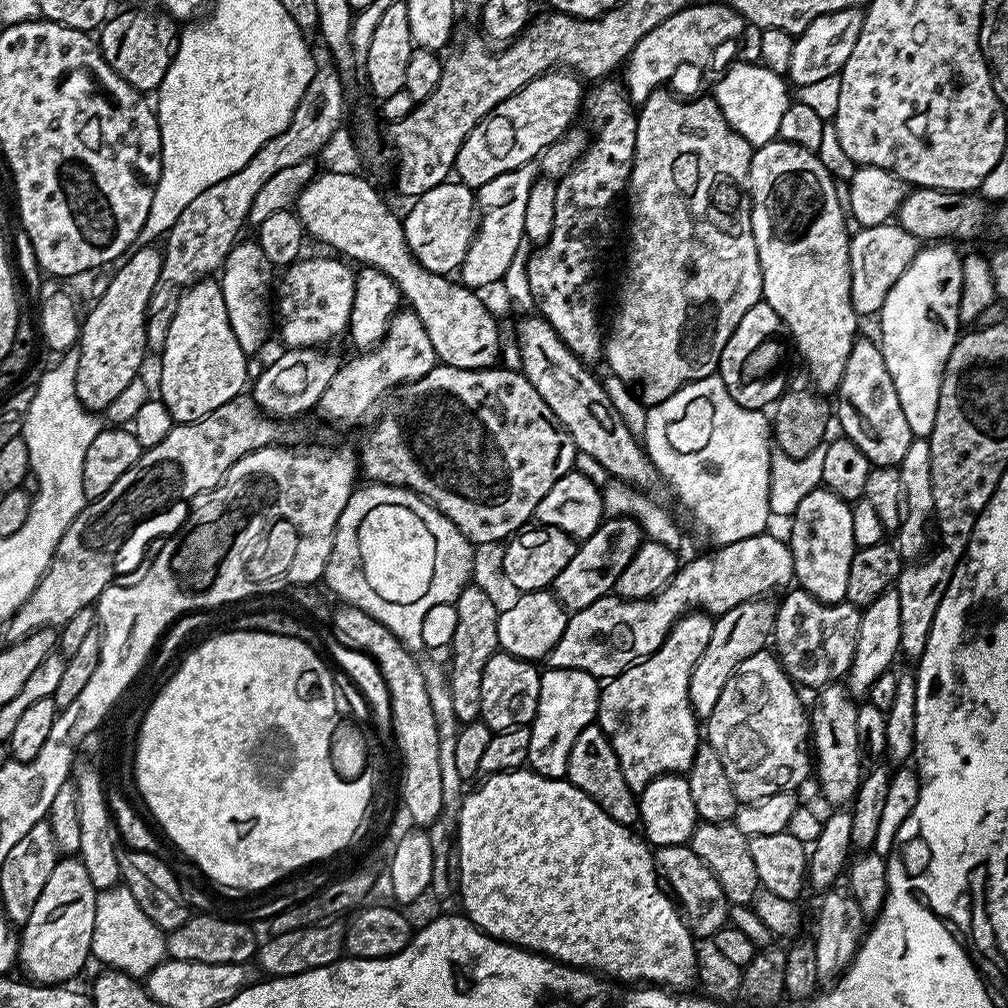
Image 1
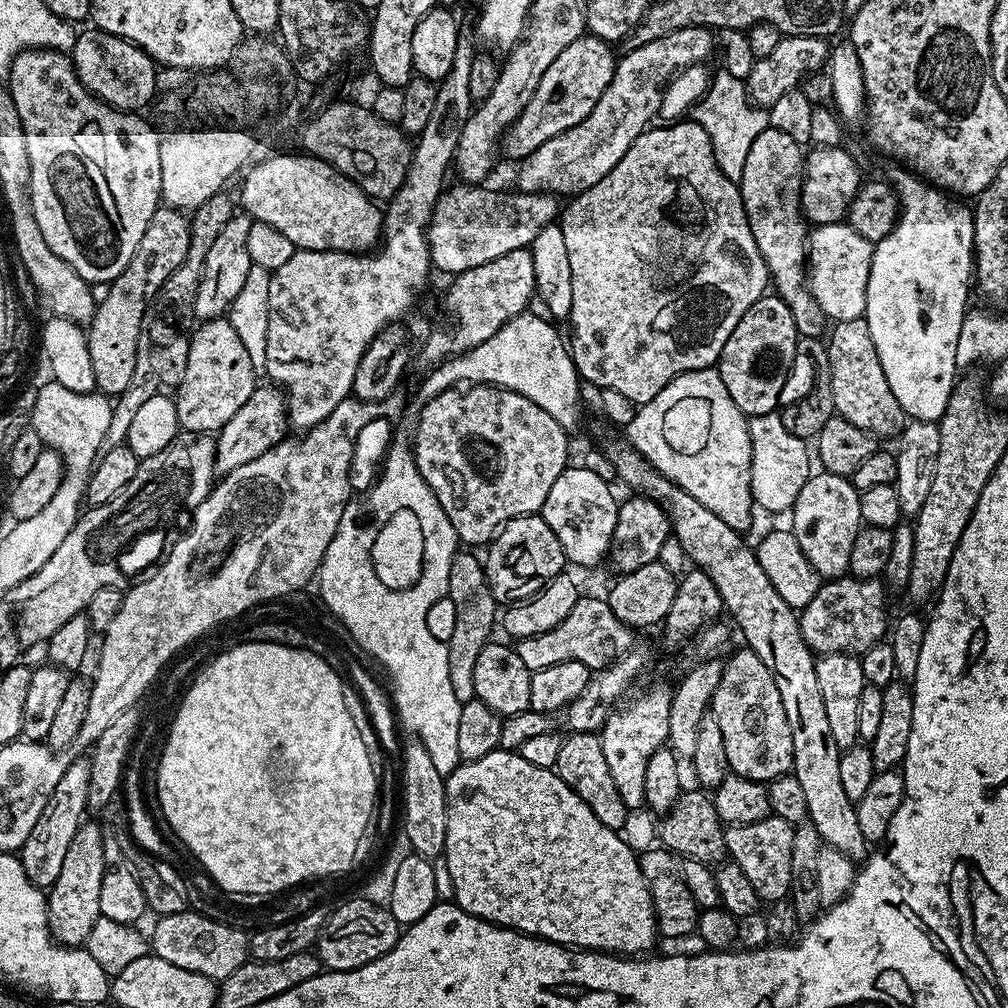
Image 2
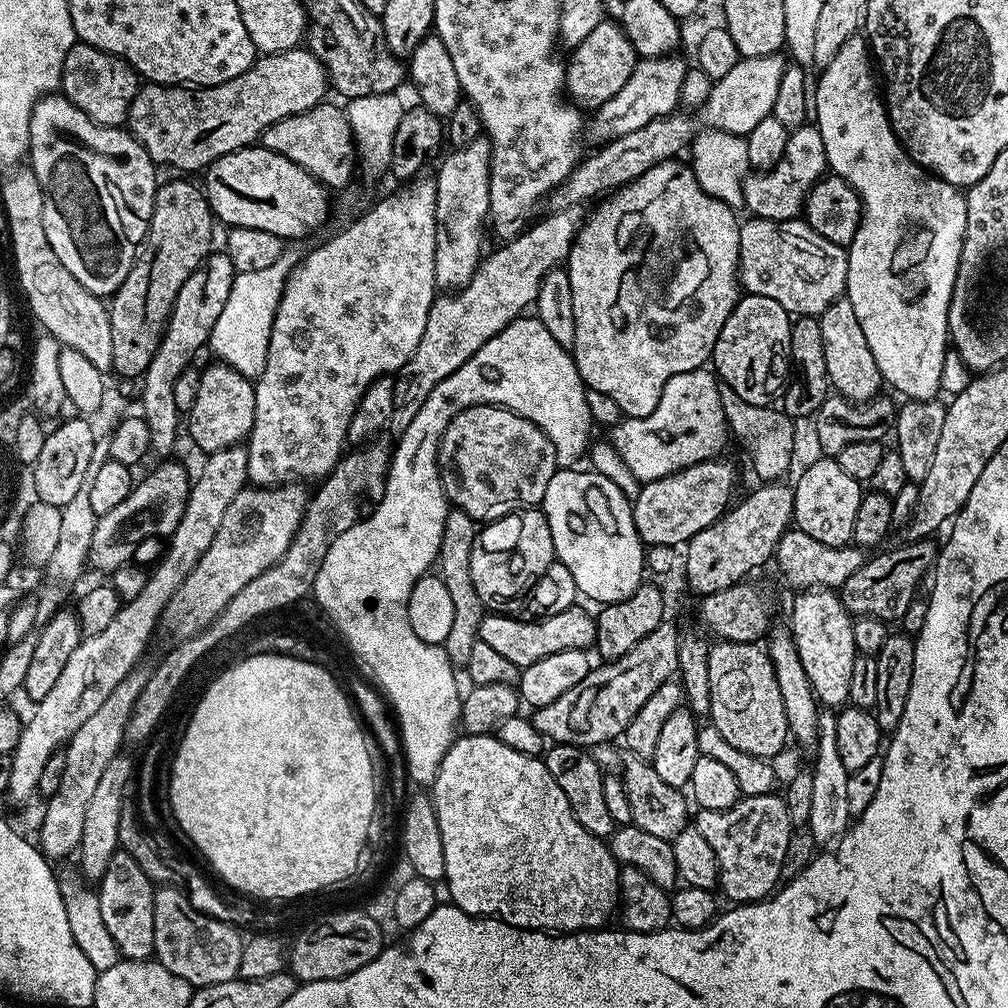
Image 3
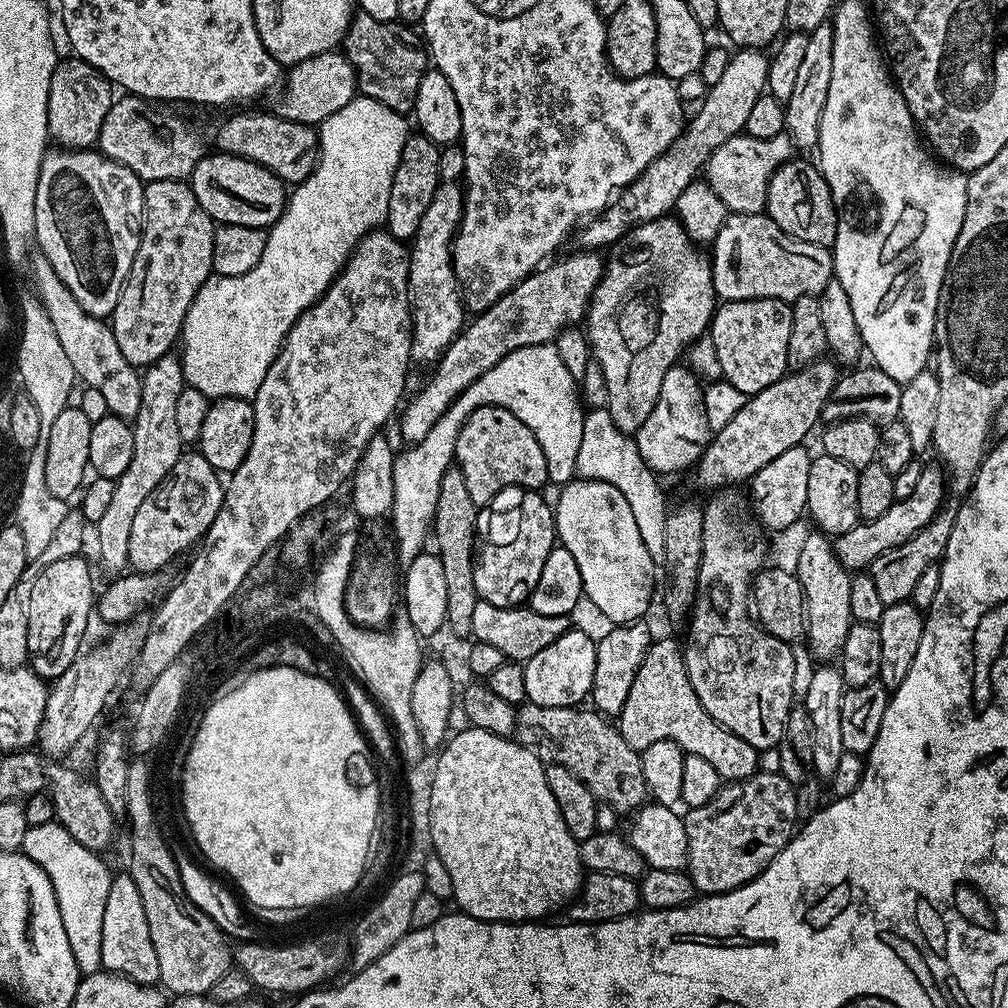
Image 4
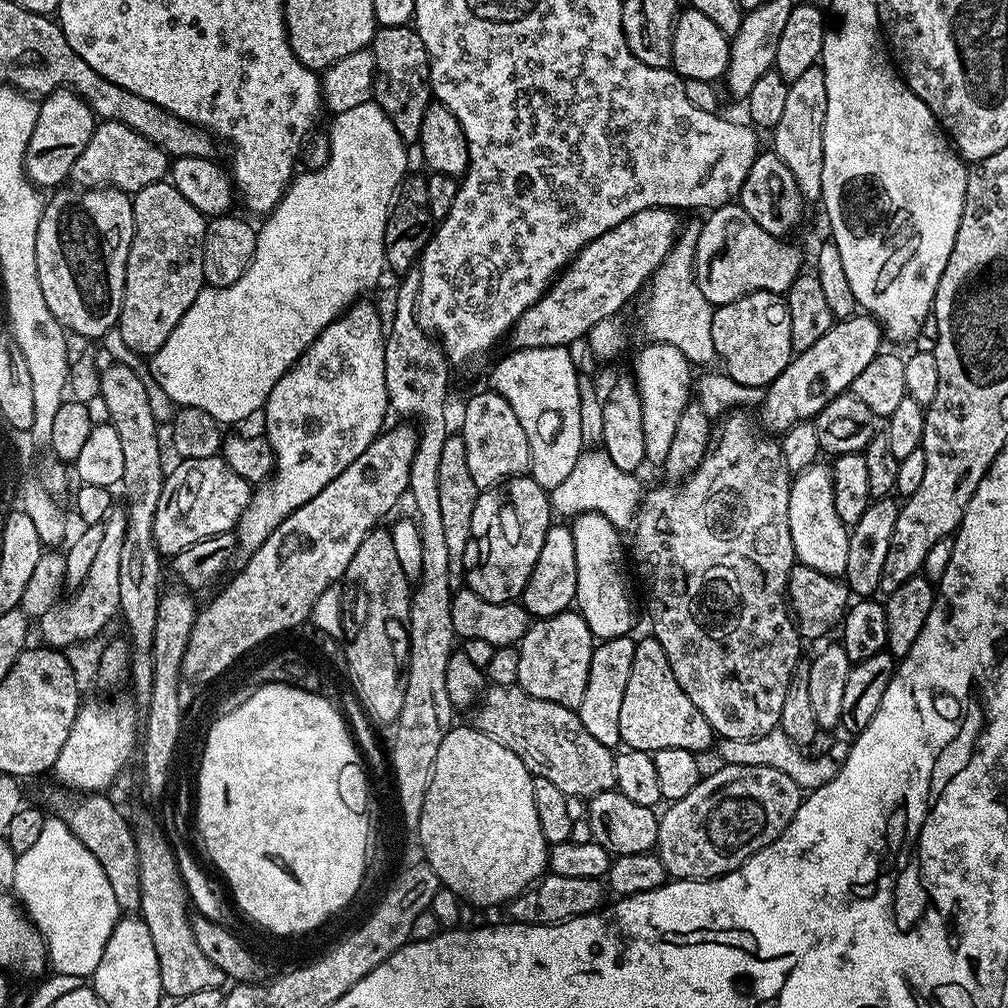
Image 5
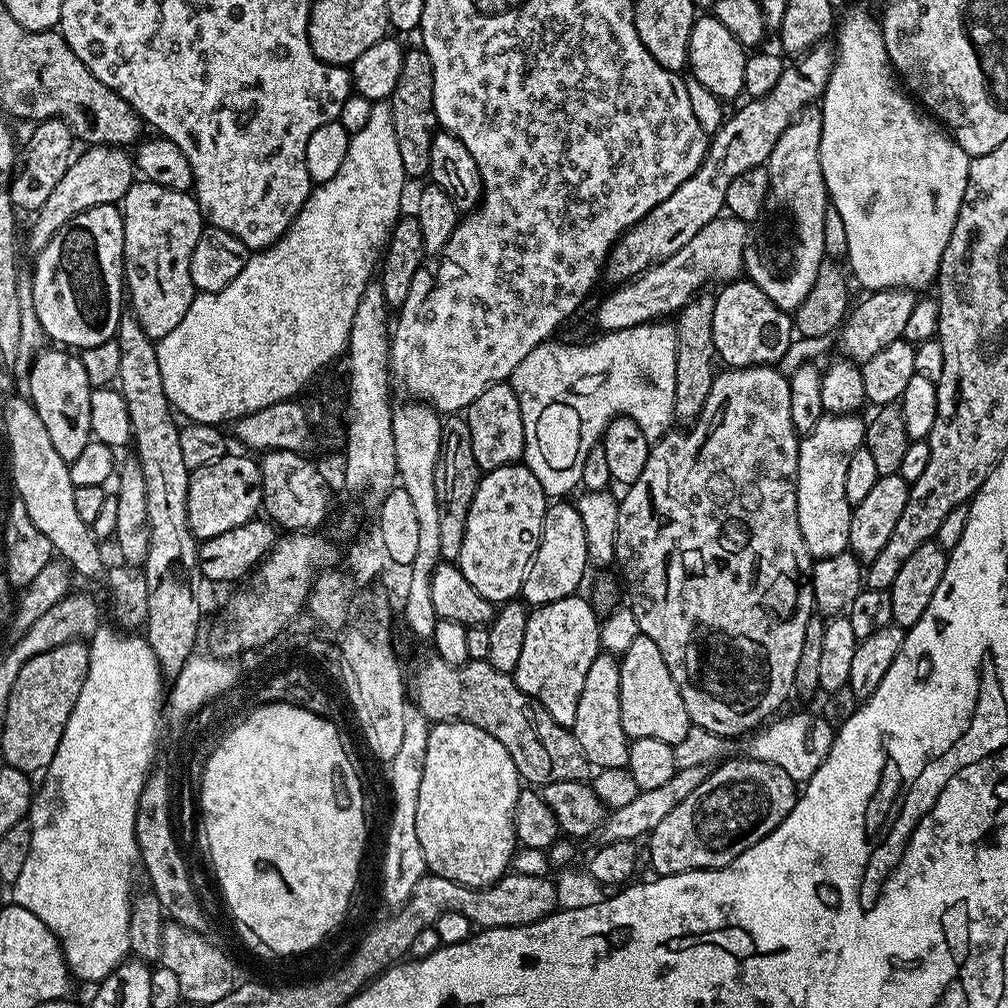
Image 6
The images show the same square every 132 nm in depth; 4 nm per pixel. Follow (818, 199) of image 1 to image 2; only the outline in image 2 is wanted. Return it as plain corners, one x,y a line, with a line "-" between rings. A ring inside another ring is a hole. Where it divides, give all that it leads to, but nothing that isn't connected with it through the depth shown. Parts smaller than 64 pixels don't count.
769,126
762,130
750,147
738,183
746,218
750,222
754,242
758,242
758,250
768,267
775,295
781,296
786,306
790,306
797,333
804,338
816,338
821,335
820,331
825,331
826,317
806,283
806,241
810,228
798,199
804,182
805,159
806,152
801,144
782,134
782,130

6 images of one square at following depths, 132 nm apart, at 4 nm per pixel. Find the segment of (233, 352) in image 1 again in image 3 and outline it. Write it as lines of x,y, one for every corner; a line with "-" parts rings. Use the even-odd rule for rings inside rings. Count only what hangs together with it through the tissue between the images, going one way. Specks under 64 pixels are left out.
212,362
208,369
205,367
200,373
198,398
194,398
194,406
186,413
186,428
188,424
193,442
204,454
211,454
231,444
241,443
247,437
252,430
255,409
255,383
228,364

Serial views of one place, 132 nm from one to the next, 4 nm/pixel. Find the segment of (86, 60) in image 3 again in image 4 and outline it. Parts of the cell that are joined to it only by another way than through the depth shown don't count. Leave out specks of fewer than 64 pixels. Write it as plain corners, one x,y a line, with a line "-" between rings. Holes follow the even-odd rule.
61,59
50,78
48,135
64,150
88,150
99,141
102,121
114,99
113,85
85,60
-
113,92
113,93
112,93

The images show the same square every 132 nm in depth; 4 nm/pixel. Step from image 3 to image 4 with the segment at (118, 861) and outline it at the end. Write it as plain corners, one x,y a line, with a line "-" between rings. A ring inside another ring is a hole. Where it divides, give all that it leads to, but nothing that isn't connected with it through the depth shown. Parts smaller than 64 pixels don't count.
127,874
113,875
110,894
106,894
106,910
102,914
101,965
118,976
127,976
138,984
155,985
158,974
158,954
154,954
154,942
150,942
150,926
146,926
146,909
142,906
142,894
134,886
134,878

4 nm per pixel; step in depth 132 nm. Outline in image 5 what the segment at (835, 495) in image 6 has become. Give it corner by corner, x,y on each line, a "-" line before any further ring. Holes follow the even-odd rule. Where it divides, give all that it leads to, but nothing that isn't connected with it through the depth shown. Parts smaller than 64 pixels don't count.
817,462
791,477
790,490
790,538
794,542
797,561
810,570
818,570
827,576
843,577
846,557
850,554
849,525
838,518
838,506
834,506
834,482
827,463

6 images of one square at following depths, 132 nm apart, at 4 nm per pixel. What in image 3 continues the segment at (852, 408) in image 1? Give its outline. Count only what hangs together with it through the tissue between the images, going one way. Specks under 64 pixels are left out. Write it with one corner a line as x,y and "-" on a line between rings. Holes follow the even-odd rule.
847,298
835,300
825,312
820,313
818,319
822,326
822,346
826,350
829,385
839,395
857,404
865,404
881,395
885,387
884,375
878,370
878,362
874,362
870,342
866,342
866,334
862,334
862,322
858,322
852,303

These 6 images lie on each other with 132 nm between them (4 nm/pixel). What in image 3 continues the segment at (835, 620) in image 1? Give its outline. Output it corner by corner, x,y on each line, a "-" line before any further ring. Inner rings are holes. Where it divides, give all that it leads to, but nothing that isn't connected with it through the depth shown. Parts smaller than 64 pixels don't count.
931,539
927,540
914,540
911,542
904,542
904,545
901,546
901,548
892,548
889,550
889,552
881,551
879,554
881,556
876,556
873,558
865,559
864,564
861,568
858,570
854,570
854,574
850,574
850,578
846,578
846,582
842,585
841,588
838,590
838,595
840,600
844,604
844,608
846,611
852,613
853,617
859,618
862,616
873,616
874,618
878,618
879,620
885,621
885,622
893,622
892,620
896,620
896,622
903,621
904,615
906,614
906,606
910,606
910,602
914,599
917,599
918,592
916,592
916,587
920,584
920,579
923,578
924,575
929,575
930,569
935,565
936,558
938,555
938,548
937,545
932,545
933,541

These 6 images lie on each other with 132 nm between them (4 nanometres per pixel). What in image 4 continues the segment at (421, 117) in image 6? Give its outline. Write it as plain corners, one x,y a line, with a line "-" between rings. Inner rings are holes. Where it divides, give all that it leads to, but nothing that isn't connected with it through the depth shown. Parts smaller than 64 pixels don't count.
357,11
344,37
342,51
356,71
359,95
374,98
395,112
408,114
413,111
418,82
422,82
425,72
429,71
430,60
421,45
419,48
416,44
407,44
394,29
392,24
383,24
378,18

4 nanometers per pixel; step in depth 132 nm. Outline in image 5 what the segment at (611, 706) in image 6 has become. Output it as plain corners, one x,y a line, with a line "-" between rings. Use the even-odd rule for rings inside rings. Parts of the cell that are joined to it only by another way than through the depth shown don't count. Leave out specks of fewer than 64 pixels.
631,635
599,641
592,649
586,694
582,694
578,711
582,726
586,726
586,730
590,730
590,735
598,738
602,746
610,749
615,749
620,744
618,713
622,711
622,697
626,695
626,682
630,682
635,649
636,640

